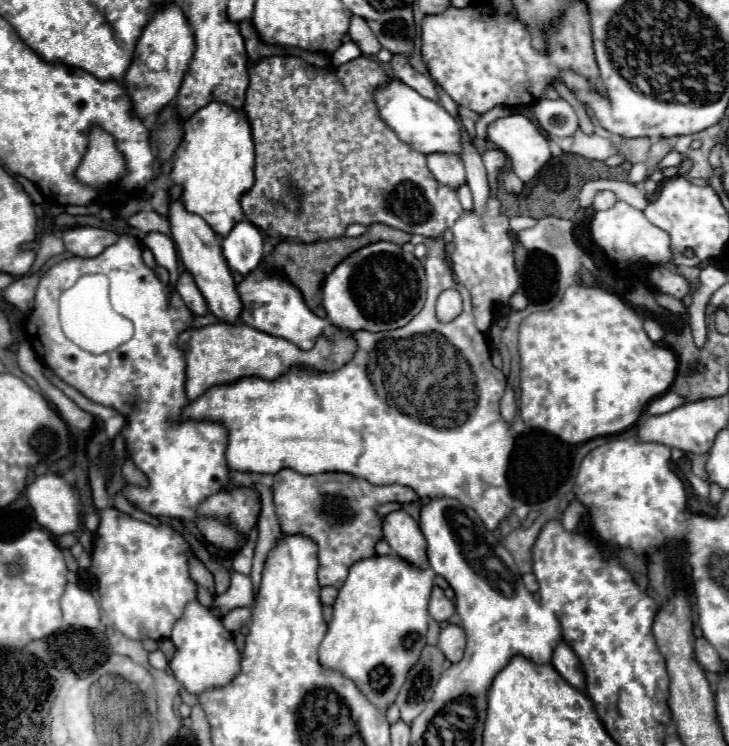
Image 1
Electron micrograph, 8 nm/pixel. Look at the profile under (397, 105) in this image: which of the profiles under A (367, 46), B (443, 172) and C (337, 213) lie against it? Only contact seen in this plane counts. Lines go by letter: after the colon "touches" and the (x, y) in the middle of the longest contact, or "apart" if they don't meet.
A: apart
B: touches (444, 153)
C: touches (390, 126)

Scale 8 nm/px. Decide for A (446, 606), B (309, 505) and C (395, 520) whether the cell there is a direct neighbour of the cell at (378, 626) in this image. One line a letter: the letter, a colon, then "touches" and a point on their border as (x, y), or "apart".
A: touches (428, 603)
B: touches (352, 565)
C: touches (408, 561)

